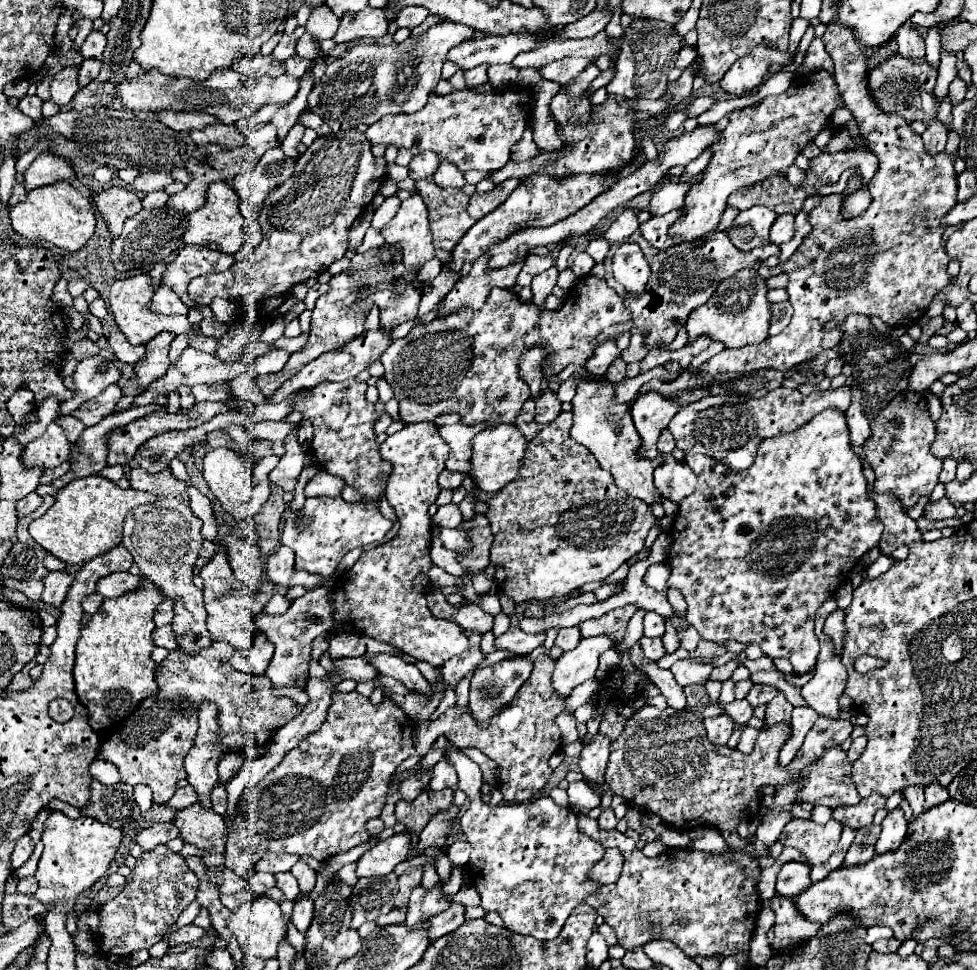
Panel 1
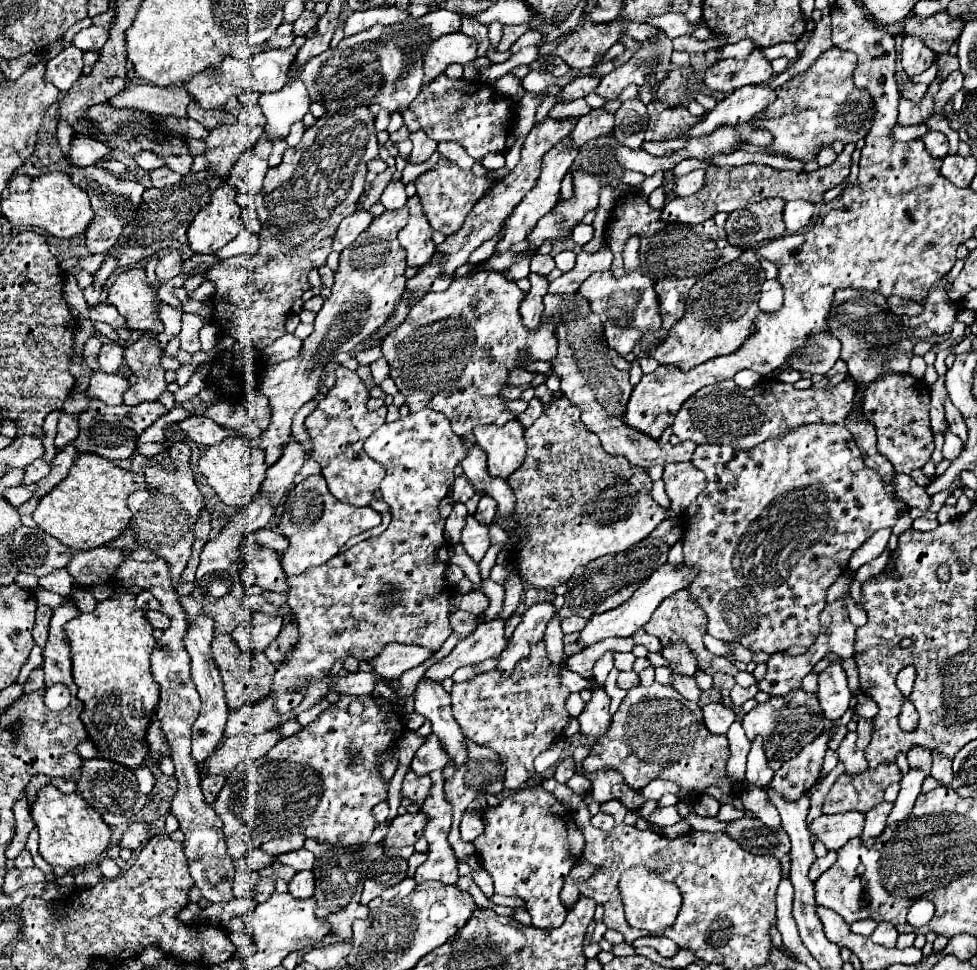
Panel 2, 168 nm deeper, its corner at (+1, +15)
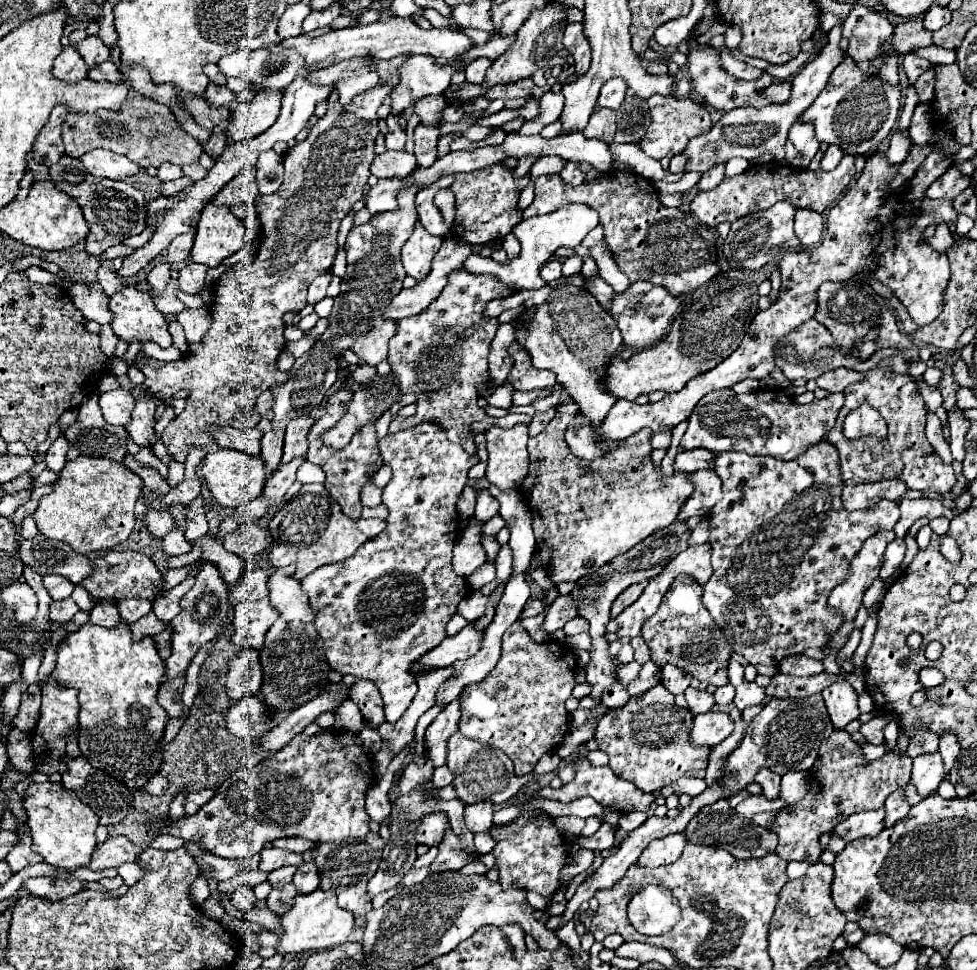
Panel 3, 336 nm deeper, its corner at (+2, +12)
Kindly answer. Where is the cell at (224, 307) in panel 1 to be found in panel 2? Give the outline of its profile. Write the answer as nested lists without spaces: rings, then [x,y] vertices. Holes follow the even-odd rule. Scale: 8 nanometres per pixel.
[[[206,280],[202,282],[194,292],[188,292],[188,298],[194,298],[194,300],[202,300],[202,302],[210,302],[214,298],[214,292],[216,292],[216,286],[214,282]]]

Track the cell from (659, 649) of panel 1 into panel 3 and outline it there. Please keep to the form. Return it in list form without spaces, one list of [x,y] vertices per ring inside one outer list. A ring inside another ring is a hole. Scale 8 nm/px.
[[[635,637],[635,639],[631,639],[631,645],[633,645],[633,649],[635,649],[635,661],[637,663],[647,663],[649,659],[651,659],[651,651],[649,651],[649,647],[647,647],[647,643],[643,641],[643,637]]]

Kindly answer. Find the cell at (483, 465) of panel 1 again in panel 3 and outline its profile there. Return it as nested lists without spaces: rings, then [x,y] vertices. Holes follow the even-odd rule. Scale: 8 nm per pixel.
[[[515,425],[511,429],[491,427],[485,431],[487,441],[487,471],[485,477],[497,489],[519,487],[527,475],[527,427]]]

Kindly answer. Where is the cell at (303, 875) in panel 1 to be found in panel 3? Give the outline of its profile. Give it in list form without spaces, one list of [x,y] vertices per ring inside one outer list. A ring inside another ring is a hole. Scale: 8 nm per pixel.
[[[263,849],[261,851],[261,863],[259,863],[259,869],[263,871],[275,871],[279,867],[285,867],[285,865],[295,865],[295,867],[301,867],[305,861],[303,861],[303,855],[297,855],[297,853],[291,853],[291,851],[283,851],[283,849]]]

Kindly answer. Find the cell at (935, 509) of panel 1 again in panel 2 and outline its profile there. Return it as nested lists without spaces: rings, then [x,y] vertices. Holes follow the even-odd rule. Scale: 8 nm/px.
[[[894,474],[892,484],[894,484],[894,496],[900,502],[908,504],[910,508],[920,508],[920,510],[930,508],[930,496],[926,494],[926,488],[914,484],[914,480],[908,474]]]

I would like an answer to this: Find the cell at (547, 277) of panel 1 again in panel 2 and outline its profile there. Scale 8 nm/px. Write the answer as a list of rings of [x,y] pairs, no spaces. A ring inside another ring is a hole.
[[[532,274],[528,280],[530,280],[532,288],[520,304],[520,316],[522,316],[526,330],[536,330],[540,326],[540,316],[544,312],[542,298],[548,292],[548,280],[538,274]]]

